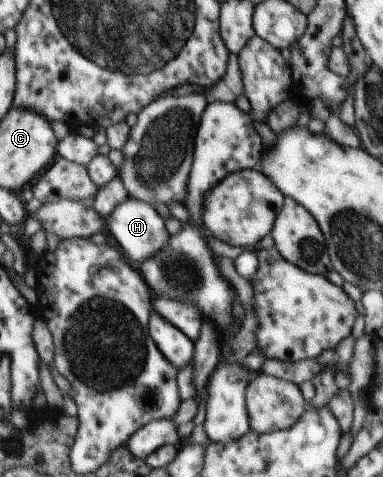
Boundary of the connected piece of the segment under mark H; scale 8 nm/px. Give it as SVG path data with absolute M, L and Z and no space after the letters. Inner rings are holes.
M128 197L127 200L119 204L116 209L105 217L108 225L109 234L119 243L124 255L135 263L142 264L149 258L158 254L169 241L170 234L165 228L165 220L152 205L137 201L135 198Z

